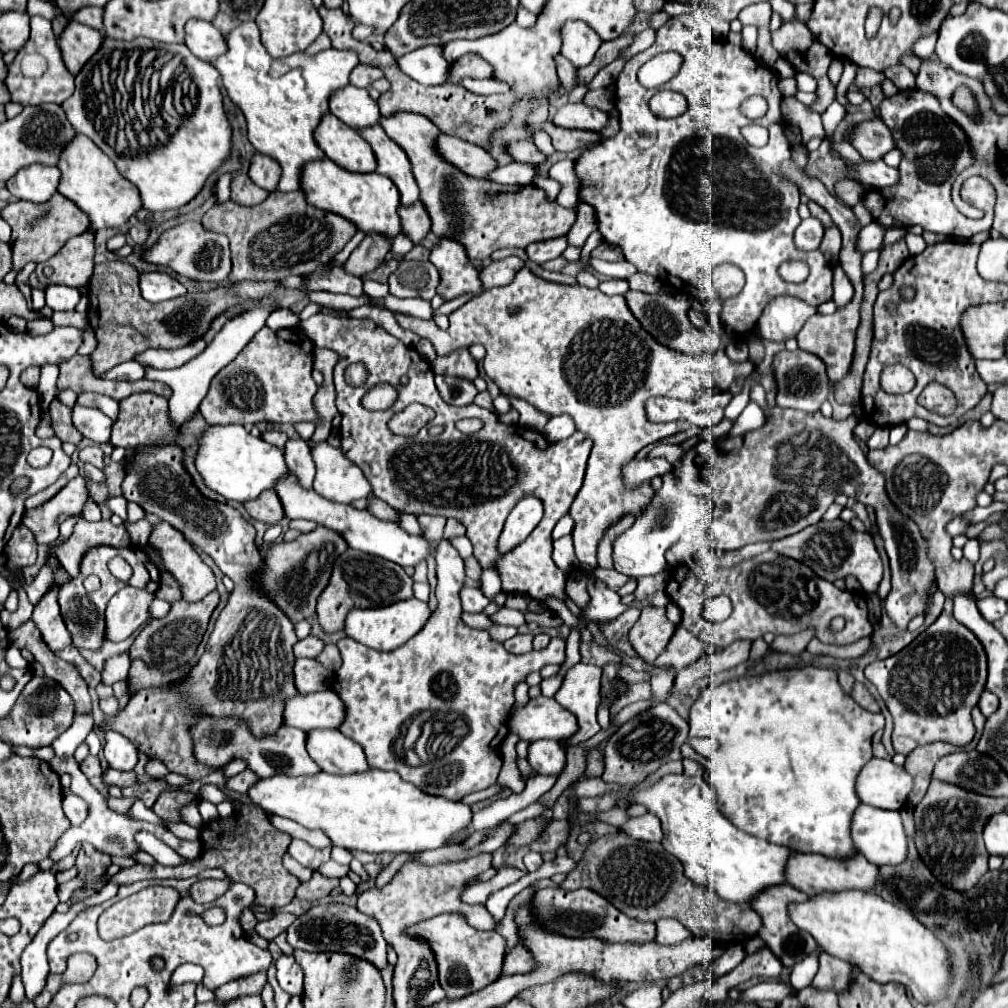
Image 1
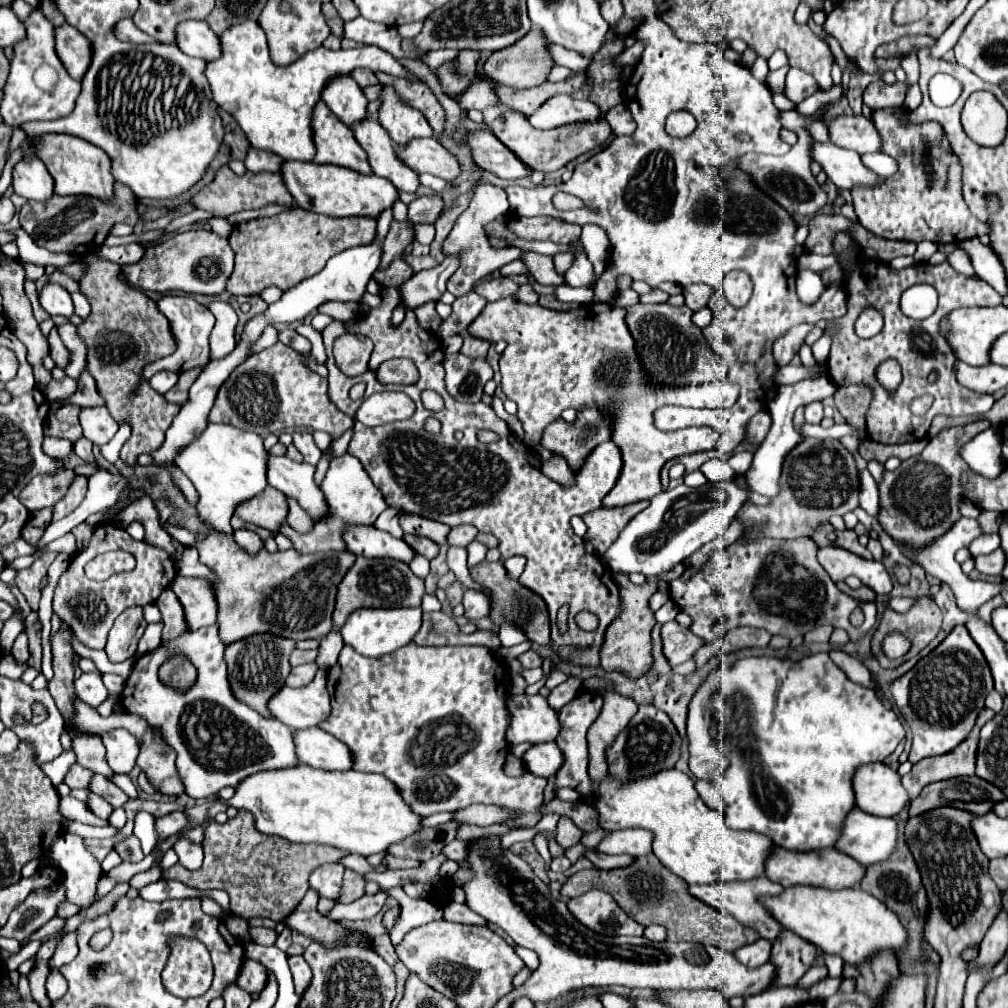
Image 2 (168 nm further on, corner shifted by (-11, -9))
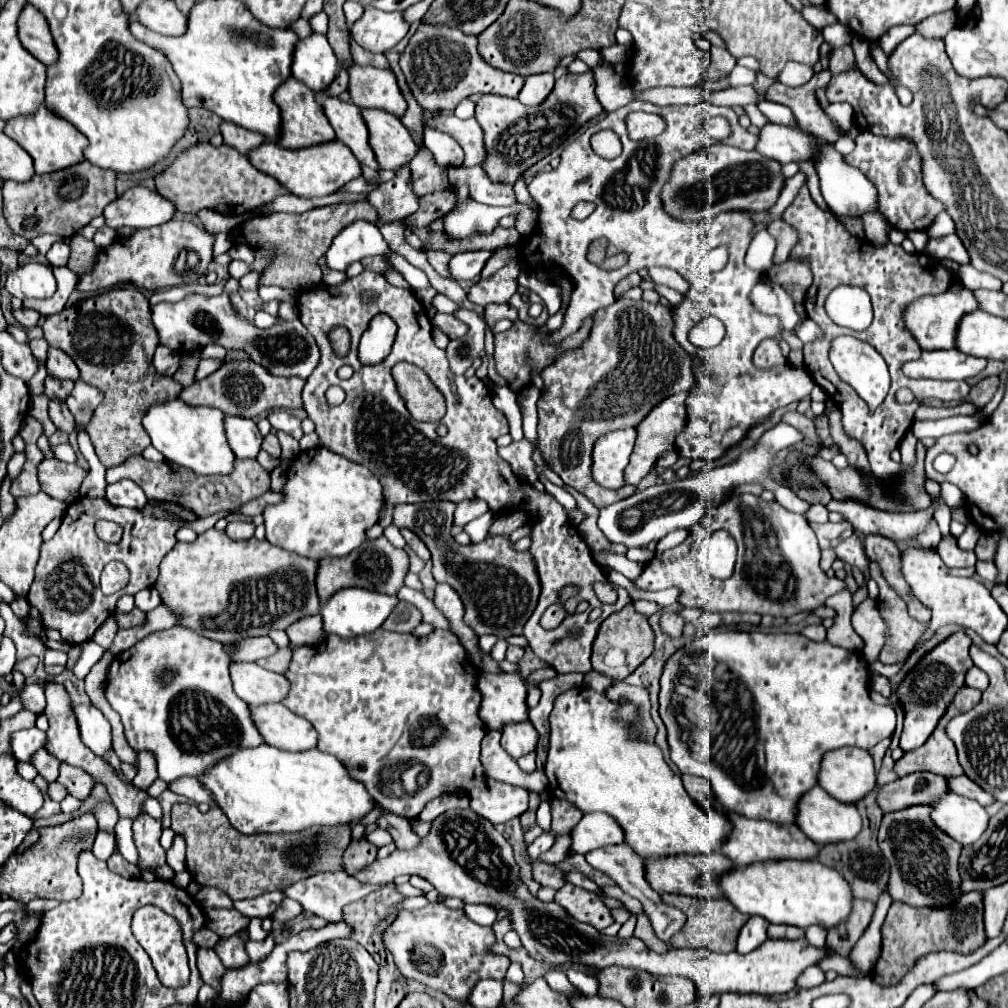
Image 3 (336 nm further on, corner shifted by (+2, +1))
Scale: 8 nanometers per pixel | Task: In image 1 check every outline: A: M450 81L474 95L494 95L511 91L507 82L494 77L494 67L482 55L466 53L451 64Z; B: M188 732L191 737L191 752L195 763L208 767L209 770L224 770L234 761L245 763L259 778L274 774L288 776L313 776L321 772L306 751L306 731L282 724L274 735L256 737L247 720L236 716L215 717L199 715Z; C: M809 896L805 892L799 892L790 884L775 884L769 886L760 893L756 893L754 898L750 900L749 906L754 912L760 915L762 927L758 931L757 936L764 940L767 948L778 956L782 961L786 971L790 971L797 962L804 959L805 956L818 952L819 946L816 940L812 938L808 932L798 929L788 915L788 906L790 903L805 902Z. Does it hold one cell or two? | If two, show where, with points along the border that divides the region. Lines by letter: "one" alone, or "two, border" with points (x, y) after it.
A: two, border (493, 77), (463, 76), (457, 83)
B: one
C: one

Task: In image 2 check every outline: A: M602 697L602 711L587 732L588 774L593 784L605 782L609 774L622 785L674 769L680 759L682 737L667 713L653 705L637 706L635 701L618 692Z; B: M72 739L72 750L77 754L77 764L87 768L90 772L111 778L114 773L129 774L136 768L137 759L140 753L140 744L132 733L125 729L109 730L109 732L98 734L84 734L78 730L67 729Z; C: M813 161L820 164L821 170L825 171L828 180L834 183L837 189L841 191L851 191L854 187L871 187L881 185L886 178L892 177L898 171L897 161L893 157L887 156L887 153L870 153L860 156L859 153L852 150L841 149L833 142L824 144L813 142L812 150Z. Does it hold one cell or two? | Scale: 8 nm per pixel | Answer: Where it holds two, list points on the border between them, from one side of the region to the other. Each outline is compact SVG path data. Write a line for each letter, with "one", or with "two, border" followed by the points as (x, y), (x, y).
A: two, border (638, 706), (634, 715), (606, 749), (609, 773)
B: two, border (100, 735), (101, 743), (105, 749), (106, 763), (114, 772)
C: two, border (861, 156), (860, 159), (865, 165), (885, 178)

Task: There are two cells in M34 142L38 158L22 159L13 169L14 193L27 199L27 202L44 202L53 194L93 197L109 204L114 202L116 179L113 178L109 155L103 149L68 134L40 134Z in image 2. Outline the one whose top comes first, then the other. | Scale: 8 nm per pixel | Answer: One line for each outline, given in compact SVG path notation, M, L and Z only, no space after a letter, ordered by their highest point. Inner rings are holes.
M40 134L35 137L36 154L45 163L55 180L55 194L61 196L87 196L103 202L114 202L116 179L113 178L109 155L85 139L68 134Z
M39 158L22 159L12 172L13 190L29 201L44 202L55 194L55 180Z

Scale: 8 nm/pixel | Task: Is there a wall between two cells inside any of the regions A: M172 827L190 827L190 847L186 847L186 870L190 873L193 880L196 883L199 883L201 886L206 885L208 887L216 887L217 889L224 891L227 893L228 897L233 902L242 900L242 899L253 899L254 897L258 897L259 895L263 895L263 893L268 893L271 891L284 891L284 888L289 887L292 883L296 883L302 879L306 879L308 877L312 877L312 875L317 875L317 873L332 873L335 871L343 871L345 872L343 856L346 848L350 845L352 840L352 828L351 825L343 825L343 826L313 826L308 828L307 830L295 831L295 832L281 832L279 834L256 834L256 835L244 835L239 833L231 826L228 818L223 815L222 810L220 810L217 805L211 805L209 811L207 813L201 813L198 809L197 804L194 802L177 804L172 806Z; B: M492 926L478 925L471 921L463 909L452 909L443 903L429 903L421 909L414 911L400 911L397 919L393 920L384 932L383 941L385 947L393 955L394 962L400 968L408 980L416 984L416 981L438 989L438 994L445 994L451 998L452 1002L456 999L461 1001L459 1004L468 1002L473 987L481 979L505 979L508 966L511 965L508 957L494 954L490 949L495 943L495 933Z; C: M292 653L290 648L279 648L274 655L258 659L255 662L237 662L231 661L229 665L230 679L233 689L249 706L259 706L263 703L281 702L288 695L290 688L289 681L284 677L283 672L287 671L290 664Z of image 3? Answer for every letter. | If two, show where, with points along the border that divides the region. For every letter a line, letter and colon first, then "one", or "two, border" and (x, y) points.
A: one
B: one
C: two, border (255, 663), (258, 663), (263, 668), (282, 674)

